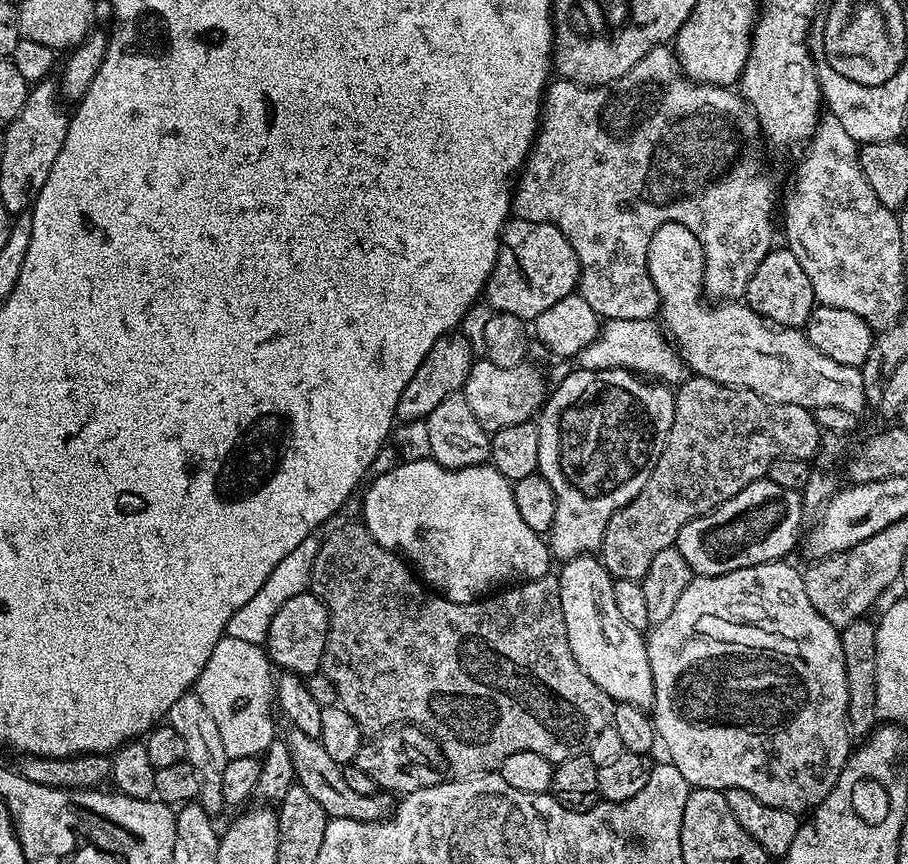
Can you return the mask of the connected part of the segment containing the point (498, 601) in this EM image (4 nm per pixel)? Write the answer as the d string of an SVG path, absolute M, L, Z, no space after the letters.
M356 522L356 524L340 524L328 537L325 535L321 539L320 549L314 558L310 588L328 607L328 641L322 661L322 672L333 683L340 707L345 708L350 718L354 718L354 722L358 722L358 726L368 734L379 734L393 726L404 725L424 729L439 744L443 763L447 767L449 764L456 771L453 773L496 772L500 763L510 758L510 754L518 754L518 750L531 750L533 754L542 754L542 758L557 765L566 758L587 753L594 738L598 738L598 733L613 723L614 701L598 686L594 686L594 682L586 678L582 666L574 662L574 654L570 650L566 634L566 622L562 618L560 582L555 575L525 580L471 604L456 604L453 600L447 600L445 596L426 590L417 573L397 553L382 547L369 534L363 523Z

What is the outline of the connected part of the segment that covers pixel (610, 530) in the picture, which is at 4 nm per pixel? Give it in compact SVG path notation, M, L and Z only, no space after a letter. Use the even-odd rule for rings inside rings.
M689 375L675 389L670 434L650 478L646 478L646 486L642 486L638 495L622 511L616 512L606 526L604 541L598 549L604 569L616 580L643 580L646 570L650 570L650 562L654 562L654 554L673 547L684 524L713 512L746 486L765 479L768 467L780 457L811 461L820 451L821 437L822 430L816 424L816 417L807 408L779 404L750 390L731 388L705 376ZM620 528L656 534L617 534Z

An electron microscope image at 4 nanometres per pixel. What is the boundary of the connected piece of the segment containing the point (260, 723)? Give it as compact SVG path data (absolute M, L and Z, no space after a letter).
M223 635L210 654L210 662L197 678L194 691L214 717L222 746L230 758L263 757L277 739L274 712L274 665L261 645Z

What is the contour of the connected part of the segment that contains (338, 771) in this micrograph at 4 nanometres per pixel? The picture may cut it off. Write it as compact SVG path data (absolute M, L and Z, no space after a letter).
M289 727L287 731L286 741L292 752L295 783L305 788L319 806L322 806L329 818L382 818L380 812L387 816L393 811L394 800L391 795L387 800L360 800L362 794L350 790L349 784L343 778L343 767L334 762L334 758L330 758L326 750L322 750L317 737L302 734L302 730L294 727Z

